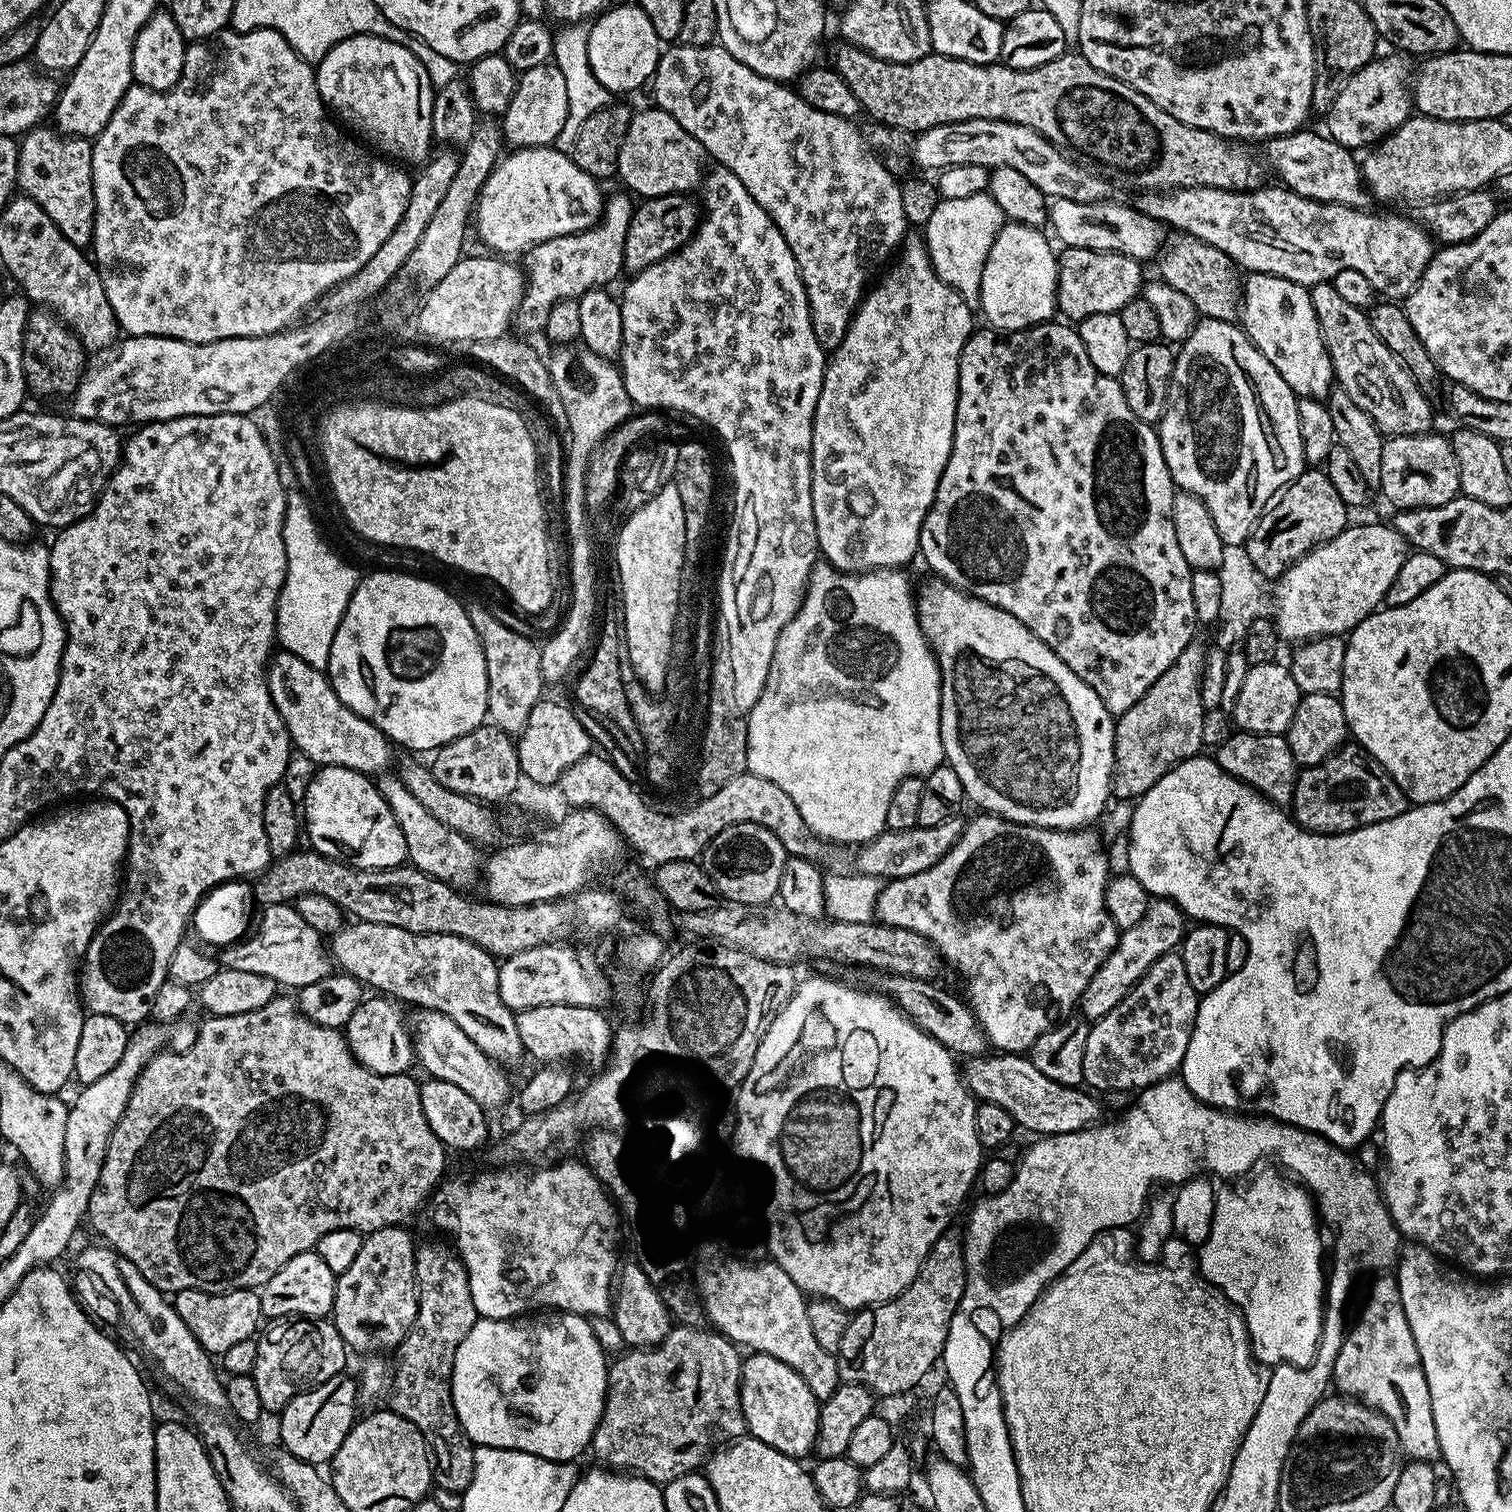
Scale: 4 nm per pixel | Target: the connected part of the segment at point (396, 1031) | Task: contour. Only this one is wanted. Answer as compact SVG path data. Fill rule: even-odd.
M373 995L373 1000L361 999L358 1010L354 1010L350 1022L345 1024L345 1040L348 1048L360 1064L380 1076L403 1075L414 1064L414 1036L404 1025L401 1005L395 999Z

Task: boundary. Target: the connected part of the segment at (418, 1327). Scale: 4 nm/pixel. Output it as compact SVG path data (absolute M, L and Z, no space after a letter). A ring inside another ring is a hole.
M423 1243L417 1247L416 1291L420 1301L414 1326L410 1326L406 1338L400 1343L396 1369L390 1372L387 1407L418 1426L432 1457L435 1487L444 1492L462 1494L474 1478L476 1448L472 1439L464 1433L456 1413L452 1397L452 1371L456 1348L476 1325L478 1313L470 1294L464 1263L451 1247L448 1248Z

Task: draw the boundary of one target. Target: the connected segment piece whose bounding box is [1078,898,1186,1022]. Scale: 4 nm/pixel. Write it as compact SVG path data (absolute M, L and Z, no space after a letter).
M1153 899L1142 922L1119 933L1116 948L1104 959L1102 966L1098 966L1094 978L1090 978L1088 989L1078 1001L1078 1008L1085 1012L1081 1013L1092 1022L1110 1014L1110 1010L1114 1010L1114 1006L1118 1006L1118 1002L1122 1002L1128 991L1143 978L1152 963L1164 953L1173 951L1183 941L1185 931L1186 917L1176 901Z

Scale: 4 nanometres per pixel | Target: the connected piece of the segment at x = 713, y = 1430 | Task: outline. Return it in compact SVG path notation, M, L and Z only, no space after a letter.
M676 1326L656 1347L628 1350L611 1361L608 1398L590 1445L590 1452L601 1460L597 1460L601 1465L665 1486L679 1476L695 1473L713 1450L745 1435L746 1425L740 1405L741 1349L715 1330L704 1331L703 1327Z

